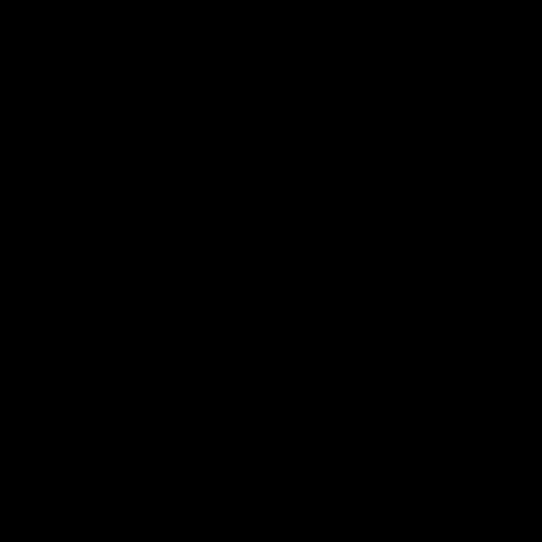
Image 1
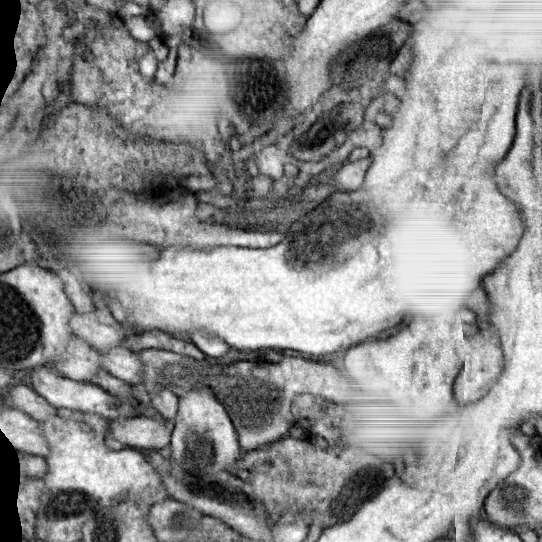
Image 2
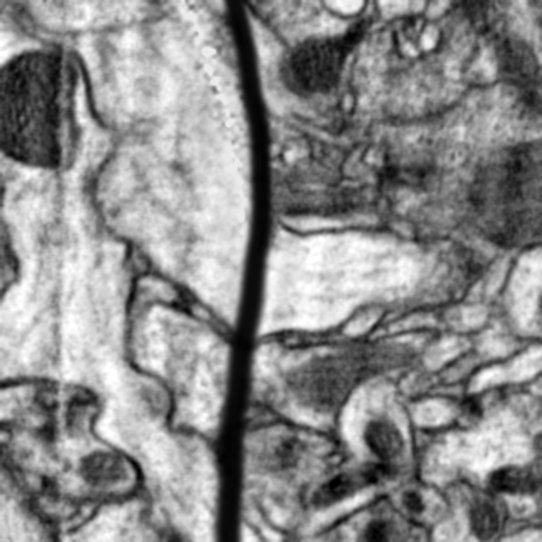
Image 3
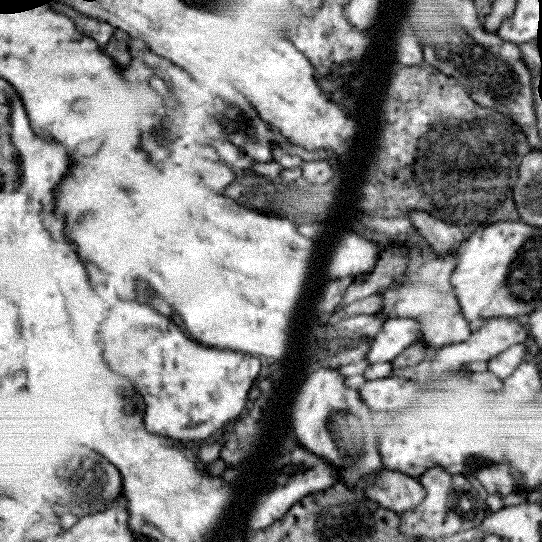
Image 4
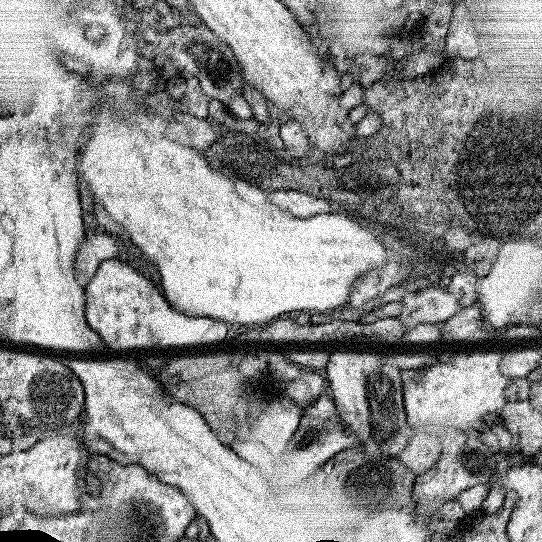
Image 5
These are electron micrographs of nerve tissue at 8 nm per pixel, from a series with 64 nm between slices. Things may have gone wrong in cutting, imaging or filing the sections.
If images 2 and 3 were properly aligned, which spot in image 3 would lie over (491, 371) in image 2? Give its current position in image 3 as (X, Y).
(120, 339)

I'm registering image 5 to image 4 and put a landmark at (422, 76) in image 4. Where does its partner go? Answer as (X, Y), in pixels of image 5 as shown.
(477, 69)

